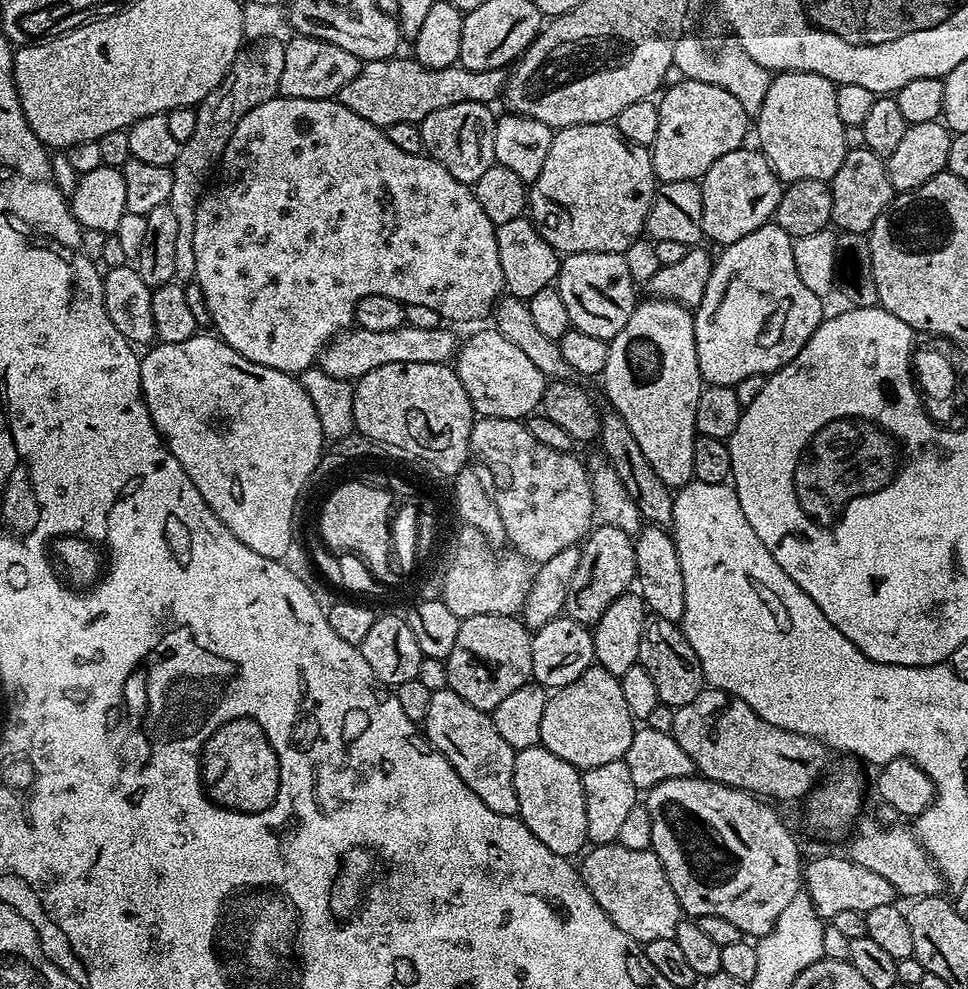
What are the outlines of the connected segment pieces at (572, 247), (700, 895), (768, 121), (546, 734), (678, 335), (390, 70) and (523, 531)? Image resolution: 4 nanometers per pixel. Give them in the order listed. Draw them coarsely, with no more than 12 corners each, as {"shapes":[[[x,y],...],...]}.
{"shapes":[[[615,123],[553,135],[530,219],[557,253],[641,239],[658,181]],[[699,774],[647,789],[689,917],[770,934],[802,891],[765,801]],[[778,72],[754,117],[781,181],[831,182],[848,153],[836,85]],[[599,666],[549,695],[540,744],[578,769],[623,760],[634,718]],[[644,298],[602,377],[654,474],[694,477],[694,316]],[[369,60],[340,104],[386,130],[495,105],[508,72]],[[473,419],[507,543],[525,560],[594,524],[590,472],[527,423]]]}

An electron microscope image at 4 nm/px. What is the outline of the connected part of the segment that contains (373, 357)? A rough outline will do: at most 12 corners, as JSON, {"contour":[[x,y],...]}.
{"contour":[[353,326],[320,349],[318,367],[355,382],[390,362],[448,364],[451,327]]}

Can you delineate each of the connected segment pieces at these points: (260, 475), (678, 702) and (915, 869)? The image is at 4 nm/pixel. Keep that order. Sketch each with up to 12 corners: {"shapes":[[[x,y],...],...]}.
{"shapes":[[[215,334],[140,356],[164,443],[283,561],[326,447],[293,373]],[[644,621],[638,663],[660,703],[678,709],[706,687],[679,623]],[[857,819],[848,859],[901,897],[941,895],[911,827]]]}

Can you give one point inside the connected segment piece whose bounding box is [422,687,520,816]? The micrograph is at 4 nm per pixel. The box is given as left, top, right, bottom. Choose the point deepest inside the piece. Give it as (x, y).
(465, 735)

